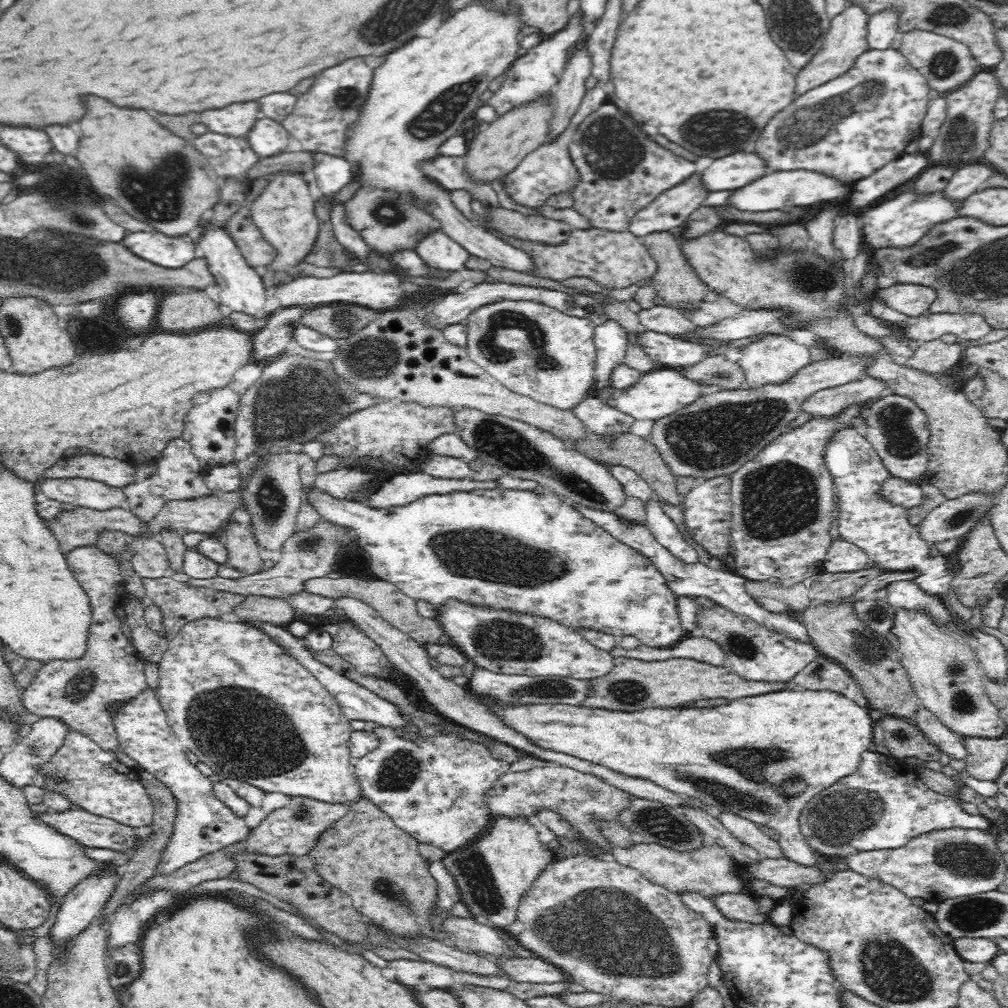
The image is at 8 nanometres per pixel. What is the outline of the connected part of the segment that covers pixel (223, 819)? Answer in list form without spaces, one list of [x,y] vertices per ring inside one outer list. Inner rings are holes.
[[[144,689],[139,696],[122,705],[120,712],[116,712],[114,721],[121,750],[132,758],[134,763],[163,782],[177,800],[172,820],[174,830],[169,845],[161,854],[156,874],[172,874],[201,856],[240,842],[248,836],[250,829],[244,819],[236,816],[221,802],[214,794],[213,782],[188,759],[184,746],[169,727],[156,689]]]

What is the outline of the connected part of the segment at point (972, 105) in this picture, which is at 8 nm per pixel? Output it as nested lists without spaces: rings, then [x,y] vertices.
[[[982,71],[972,80],[946,94],[948,118],[940,126],[940,132],[928,150],[930,164],[948,164],[954,169],[969,164],[986,164],[985,152],[989,149],[989,134],[994,121],[994,107],[998,98],[1004,96],[999,80],[994,73]]]

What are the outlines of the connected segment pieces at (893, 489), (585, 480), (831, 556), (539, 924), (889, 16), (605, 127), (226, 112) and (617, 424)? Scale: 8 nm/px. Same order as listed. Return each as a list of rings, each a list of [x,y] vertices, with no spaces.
[[[892,474],[884,483],[880,484],[878,495],[880,493],[893,505],[900,505],[905,509],[922,504],[926,498],[920,484],[905,482],[903,479],[897,479]]]
[[[475,408],[454,410],[453,420],[457,434],[476,452],[478,458],[484,463],[499,466],[507,476],[534,480],[545,490],[594,510],[613,512],[626,502],[623,485],[612,476],[608,466],[590,459],[551,432]]]
[[[838,537],[827,550],[823,564],[824,573],[854,572],[868,568],[869,556],[860,547]]]
[[[592,854],[559,857],[537,877],[523,896],[517,920],[524,928],[516,936],[519,944],[540,959],[562,969],[567,980],[577,982],[590,992],[629,1001],[638,1006],[689,1006],[691,1000],[708,986],[712,958],[706,944],[712,929],[697,912],[688,908],[678,893],[650,882],[639,870],[604,860]]]
[[[882,11],[872,15],[867,24],[867,41],[872,50],[886,50],[900,35],[896,26],[896,11]]]
[[[604,102],[592,114],[589,114],[573,132],[569,146],[572,163],[578,169],[578,182],[572,188],[573,210],[588,220],[591,228],[603,229],[611,232],[629,231],[632,218],[648,208],[659,194],[674,188],[677,184],[689,179],[696,173],[696,164],[672,154],[670,150],[652,142],[626,114],[618,110],[616,102]]]
[[[244,102],[244,104],[230,104],[226,108],[212,110],[212,112],[202,112],[200,122],[205,124],[209,131],[242,137],[247,136],[260,117],[261,110],[258,102]]]
[[[612,386],[597,390],[592,397],[585,398],[575,406],[573,412],[585,424],[590,433],[599,436],[614,436],[620,432],[630,432],[635,418],[606,405]]]

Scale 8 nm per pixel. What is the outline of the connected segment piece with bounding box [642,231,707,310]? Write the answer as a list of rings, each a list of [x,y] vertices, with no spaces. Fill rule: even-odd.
[[[657,231],[642,238],[652,259],[658,263],[658,271],[650,282],[652,283],[657,296],[665,298],[675,308],[699,308],[706,296],[706,285],[695,278],[693,268],[681,252],[681,241],[670,231]]]

